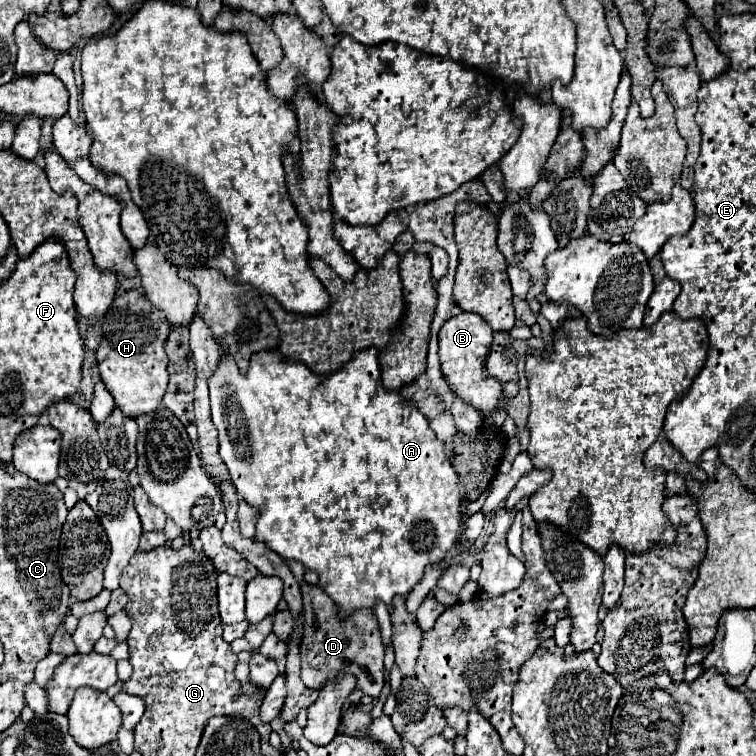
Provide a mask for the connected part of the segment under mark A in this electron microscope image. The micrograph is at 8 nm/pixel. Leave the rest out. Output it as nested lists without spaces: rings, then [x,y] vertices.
[[[374,347],[364,349],[362,353],[354,355],[346,367],[334,371],[334,375],[314,375],[304,363],[290,363],[282,359],[278,349],[266,349],[258,355],[252,355],[246,373],[240,373],[234,355],[222,353],[216,371],[208,379],[210,387],[210,405],[212,405],[212,421],[218,429],[220,441],[220,457],[226,463],[232,483],[238,495],[250,503],[252,507],[260,509],[260,519],[256,523],[256,539],[264,541],[272,551],[280,557],[296,559],[304,563],[308,569],[314,569],[320,575],[320,587],[336,601],[340,607],[340,615],[350,615],[356,609],[372,609],[374,603],[380,599],[384,603],[392,603],[396,595],[408,595],[412,587],[422,579],[424,567],[442,561],[452,549],[460,535],[460,487],[458,475],[452,463],[446,457],[444,443],[436,439],[434,431],[428,425],[428,419],[420,413],[420,409],[404,399],[400,391],[388,391],[380,379],[380,365],[378,365],[378,351]]]

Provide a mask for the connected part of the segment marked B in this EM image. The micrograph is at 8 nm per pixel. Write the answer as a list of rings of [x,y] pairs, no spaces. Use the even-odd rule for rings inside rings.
[[[460,313],[456,317],[450,317],[440,331],[440,363],[442,371],[446,375],[446,381],[452,385],[458,397],[462,397],[466,403],[474,405],[484,415],[492,413],[500,405],[502,397],[502,383],[488,375],[486,371],[486,357],[492,343],[492,329],[488,323],[484,323],[482,317],[474,313]]]

